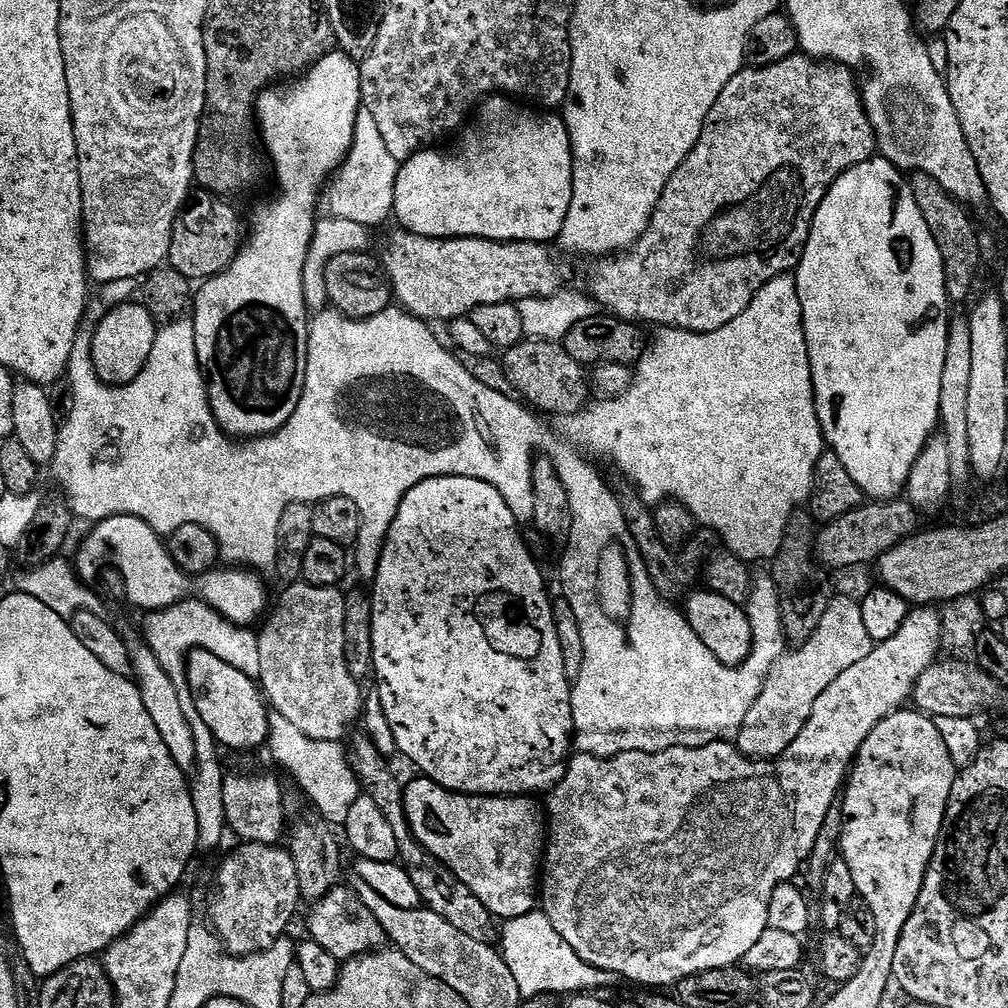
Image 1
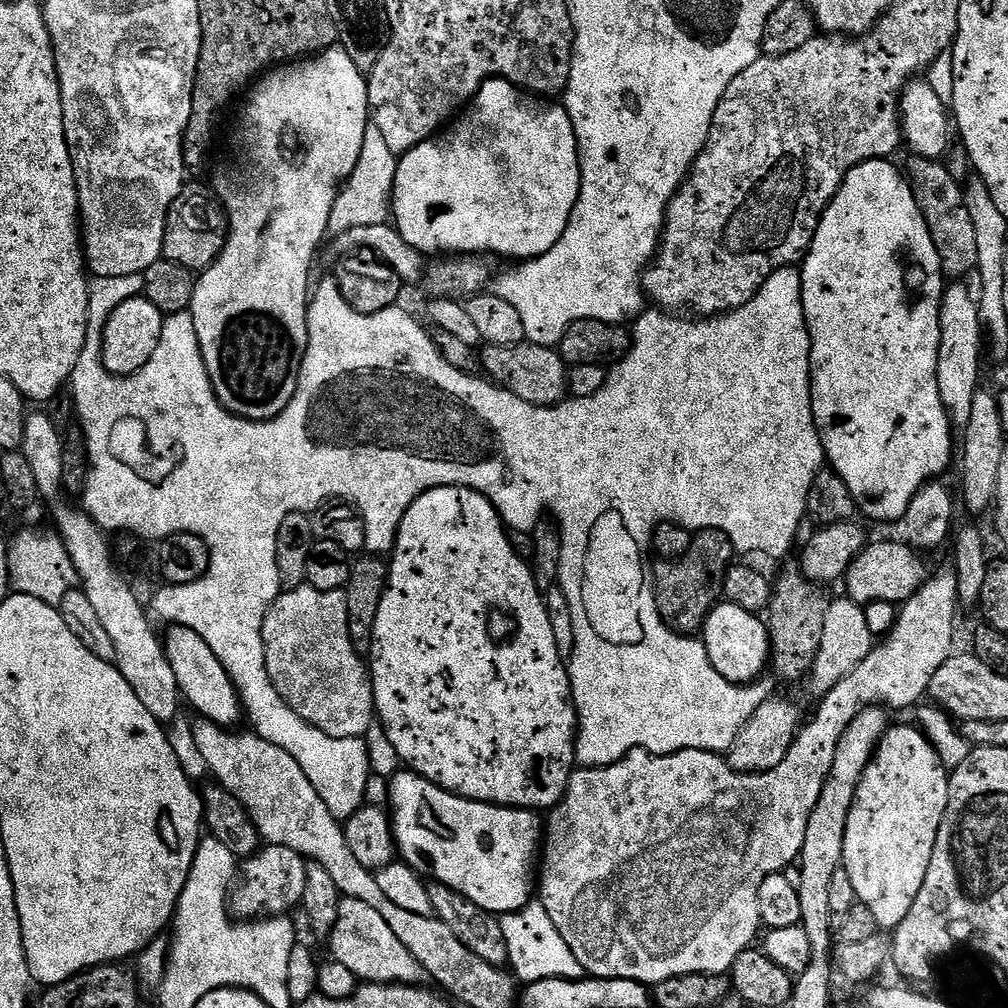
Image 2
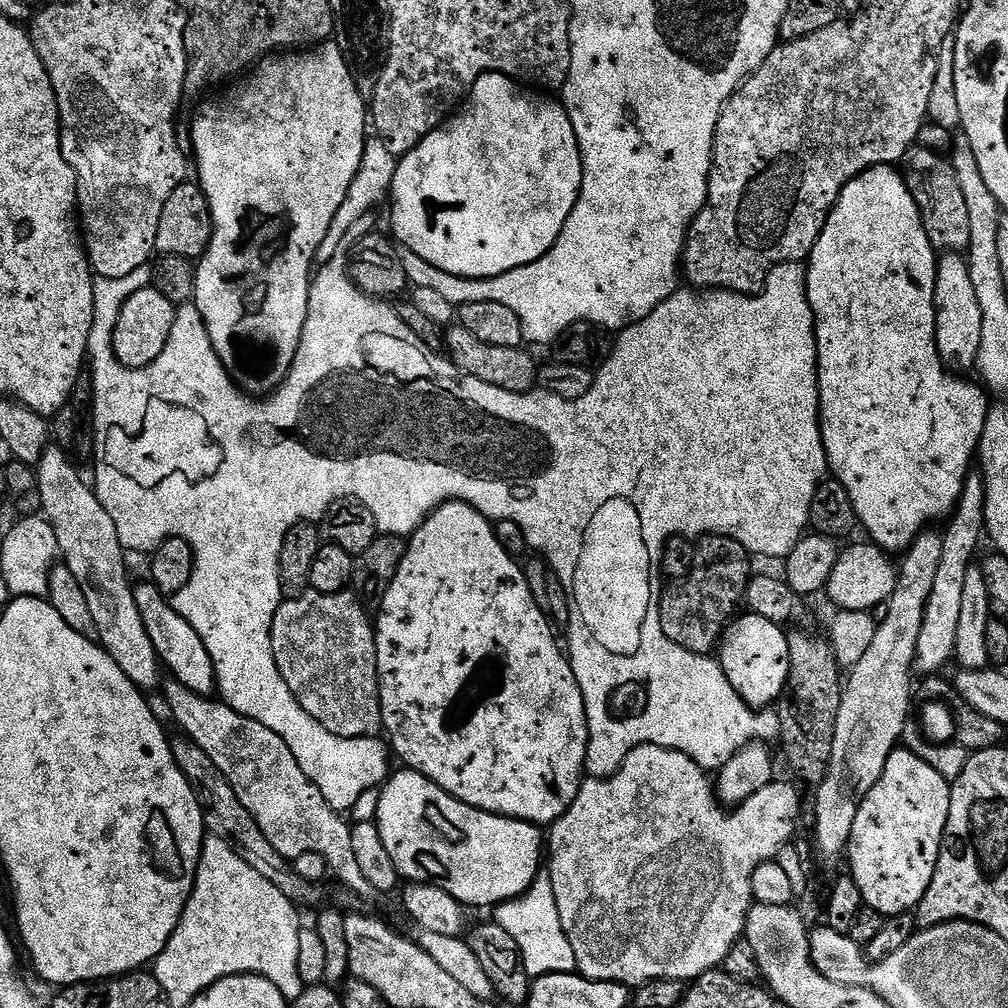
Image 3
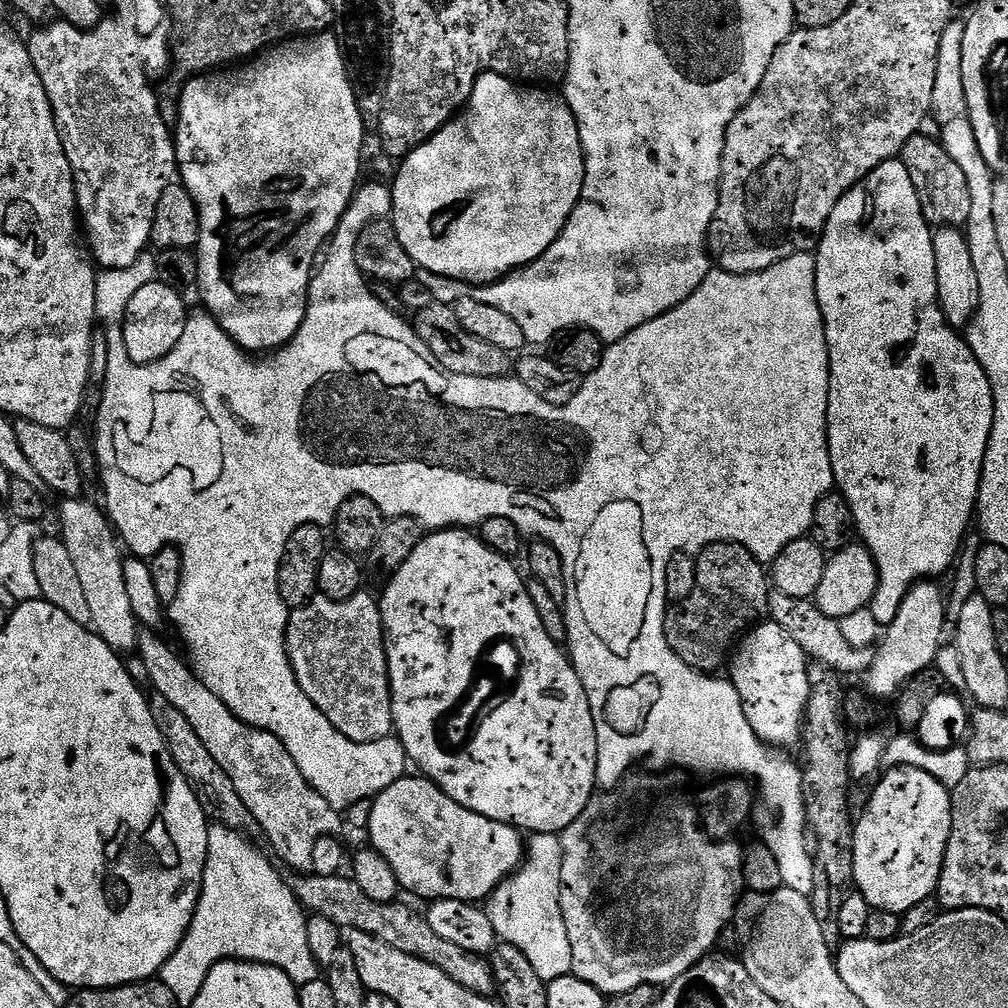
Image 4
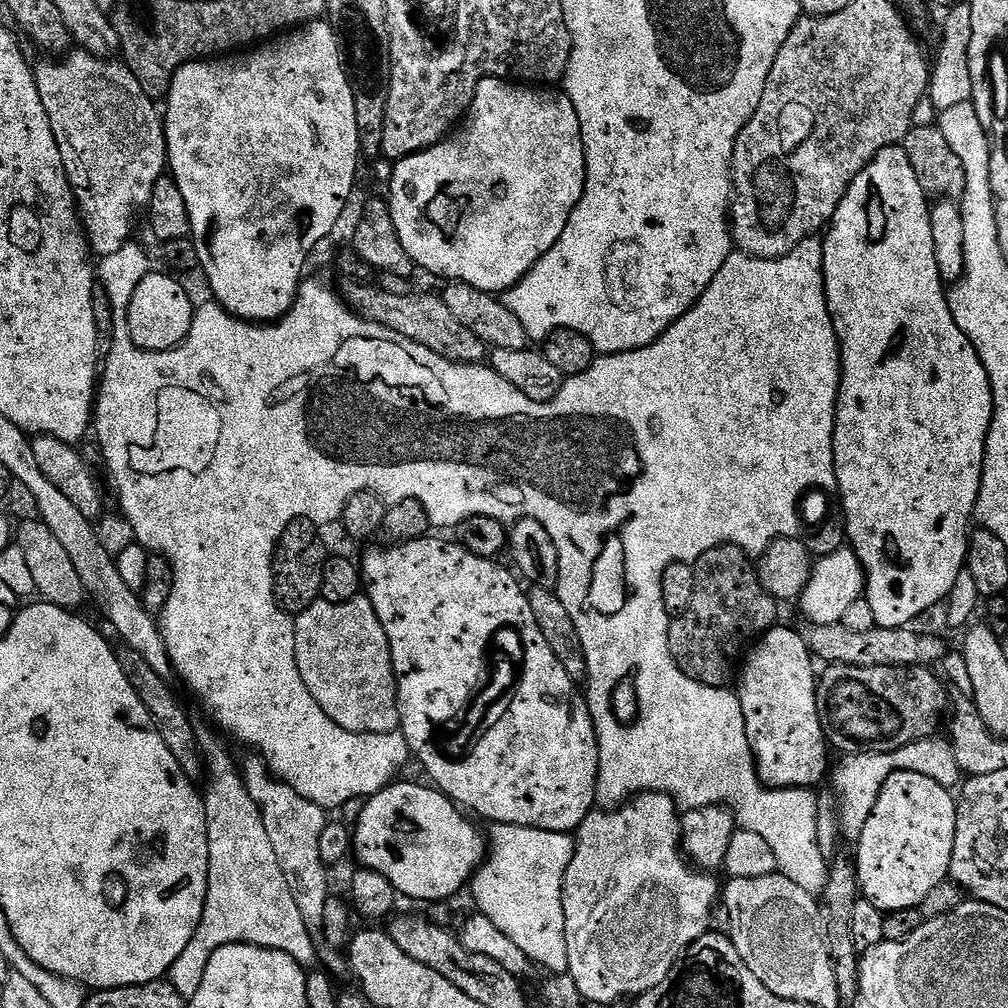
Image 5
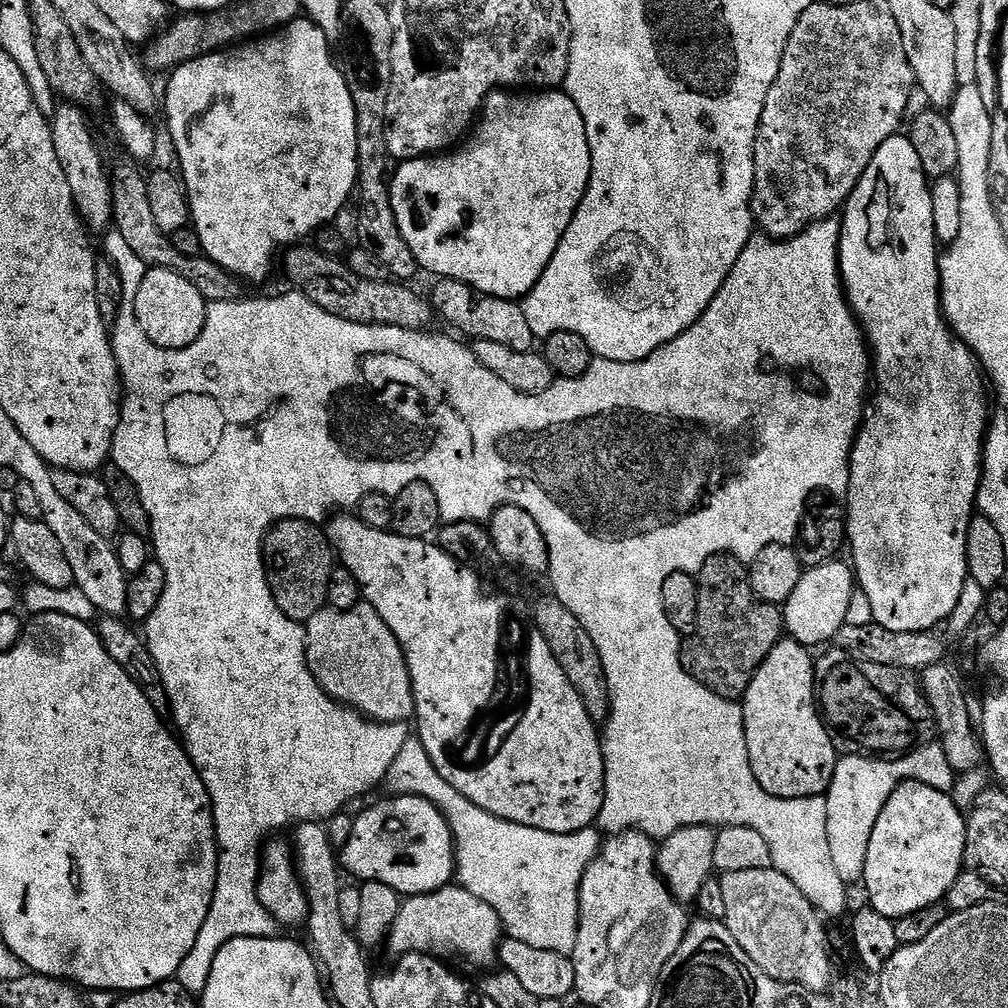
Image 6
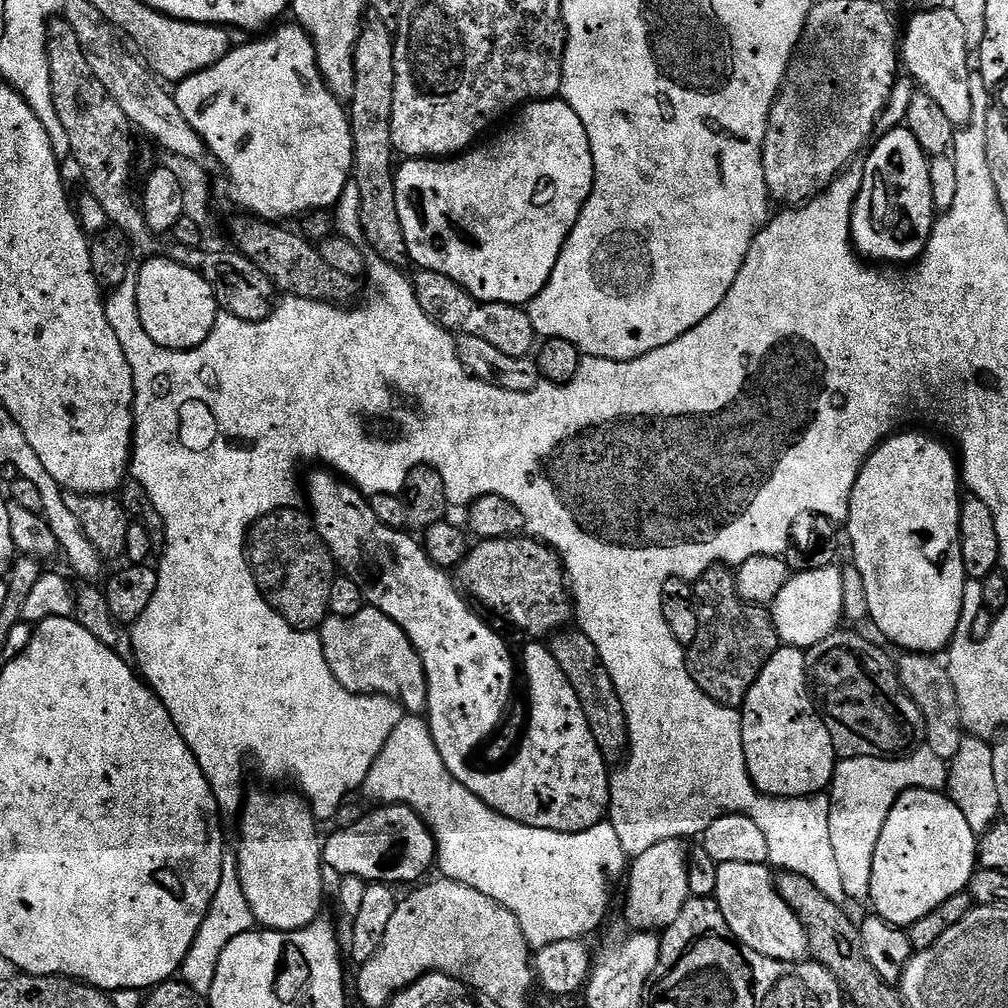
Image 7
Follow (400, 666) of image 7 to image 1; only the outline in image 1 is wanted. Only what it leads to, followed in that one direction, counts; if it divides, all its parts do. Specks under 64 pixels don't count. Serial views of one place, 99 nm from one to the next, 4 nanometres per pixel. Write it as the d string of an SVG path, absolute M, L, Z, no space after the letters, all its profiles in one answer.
M292 582L280 596L280 601L263 621L264 629L258 632L258 684L272 712L282 714L302 734L315 740L343 741L349 735L348 727L360 716L364 704L362 686L346 666L346 602L339 587L323 588L303 582Z

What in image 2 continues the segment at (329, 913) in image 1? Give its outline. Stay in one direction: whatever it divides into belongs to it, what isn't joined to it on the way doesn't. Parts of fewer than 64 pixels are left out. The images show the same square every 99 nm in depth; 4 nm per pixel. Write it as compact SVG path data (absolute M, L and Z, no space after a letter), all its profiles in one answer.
M346 896L341 899L338 922L330 937L330 943L332 943L331 959L342 962L342 966L346 966L346 970L350 970L350 974L354 974L357 981L383 985L414 984L420 986L425 983L426 973L418 962L418 958L414 958L414 954L410 954L410 950L402 946L402 941L396 937L394 930L390 930L386 918L382 918L382 914L378 914L374 906L366 906L366 902L358 902L358 898Z

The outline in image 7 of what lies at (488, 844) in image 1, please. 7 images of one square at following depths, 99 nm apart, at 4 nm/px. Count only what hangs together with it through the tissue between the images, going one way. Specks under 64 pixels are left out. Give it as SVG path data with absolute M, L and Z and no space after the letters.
M406 804L376 806L372 813L361 815L357 824L336 830L322 844L325 865L341 877L357 876L365 882L401 886L423 881L436 864L436 840L424 820Z

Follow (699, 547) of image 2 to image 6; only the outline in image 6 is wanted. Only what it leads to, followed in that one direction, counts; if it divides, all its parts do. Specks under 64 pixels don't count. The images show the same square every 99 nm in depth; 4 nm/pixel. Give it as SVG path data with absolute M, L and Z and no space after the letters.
M721 554L706 558L695 577L698 618L695 628L680 645L680 661L697 682L706 686L706 690L727 700L743 701L754 674L760 669L770 650L774 650L774 646L785 635L783 611L777 605L767 604L756 597L748 581L748 568L739 556Z

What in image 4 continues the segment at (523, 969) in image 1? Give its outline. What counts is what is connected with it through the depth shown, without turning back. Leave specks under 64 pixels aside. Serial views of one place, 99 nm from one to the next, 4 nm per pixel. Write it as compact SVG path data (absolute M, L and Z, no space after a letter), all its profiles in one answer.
M541 832L529 835L520 867L506 877L486 901L486 911L490 922L494 922L497 937L522 950L538 978L545 982L567 976L572 971L570 934L566 934L560 901L563 857L559 835Z

